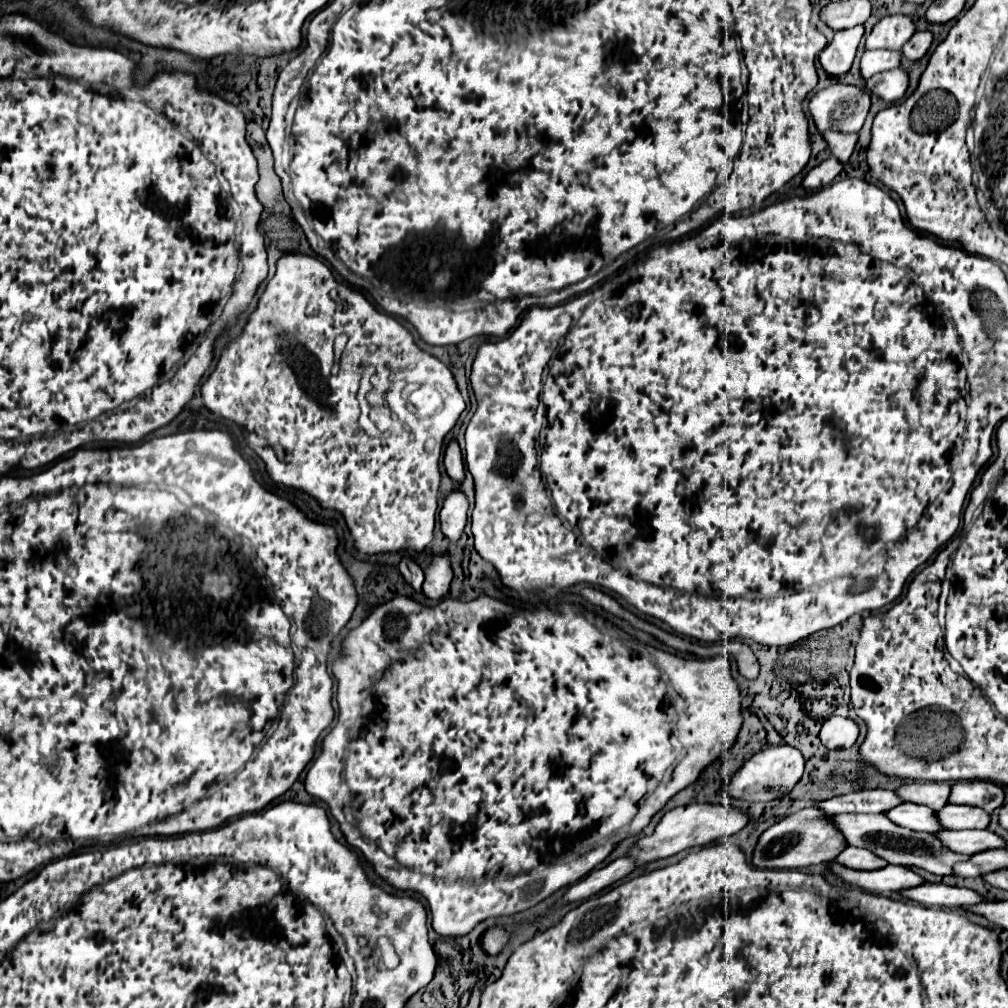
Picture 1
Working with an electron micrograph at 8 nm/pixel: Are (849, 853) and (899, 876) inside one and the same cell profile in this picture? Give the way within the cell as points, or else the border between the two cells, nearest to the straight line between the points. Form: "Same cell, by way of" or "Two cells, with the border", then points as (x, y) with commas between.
Two cells, with the border (835, 862), (838, 862), (841, 866), (847, 867), (849, 870), (854, 871), (877, 871), (883, 869), (884, 867), (887, 867), (889, 864)

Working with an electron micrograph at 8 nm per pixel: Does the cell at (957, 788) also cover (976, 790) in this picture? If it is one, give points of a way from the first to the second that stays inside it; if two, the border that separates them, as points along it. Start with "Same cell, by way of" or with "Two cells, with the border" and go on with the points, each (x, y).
Same cell, by way of (966, 793)

